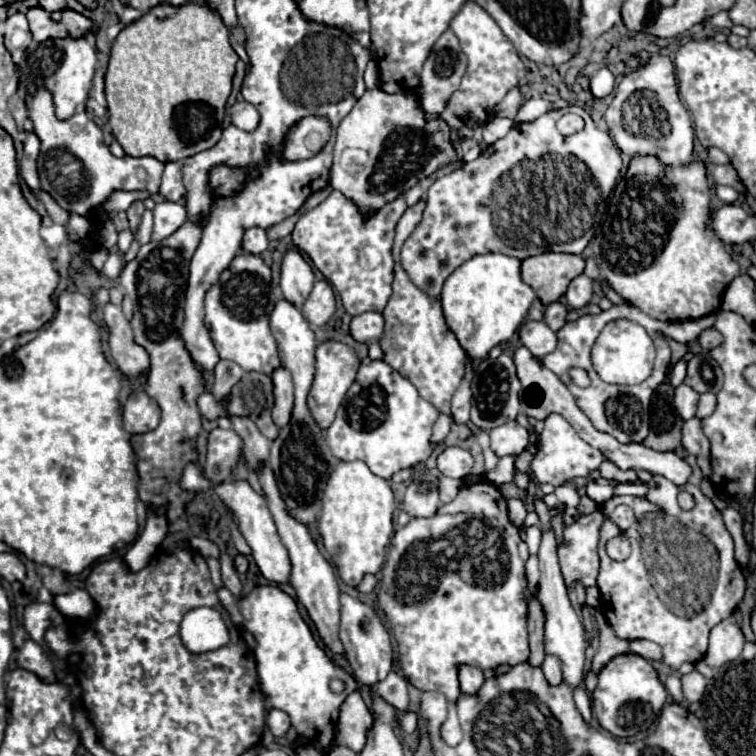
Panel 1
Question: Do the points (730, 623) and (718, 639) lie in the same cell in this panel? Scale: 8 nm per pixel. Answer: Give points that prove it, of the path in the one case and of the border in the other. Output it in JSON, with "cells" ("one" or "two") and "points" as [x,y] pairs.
{"cells":"one","points":[[729,635]]}

